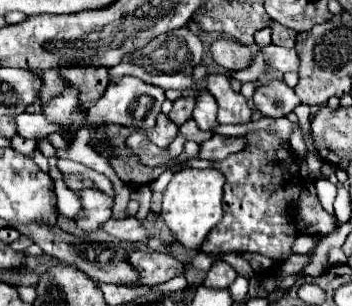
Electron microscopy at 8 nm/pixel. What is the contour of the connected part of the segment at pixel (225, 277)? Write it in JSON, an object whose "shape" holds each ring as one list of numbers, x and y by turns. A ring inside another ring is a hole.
{"shape":[[216,260,204,278,204,286,206,288,228,288,236,276,238,274,230,264]]}

